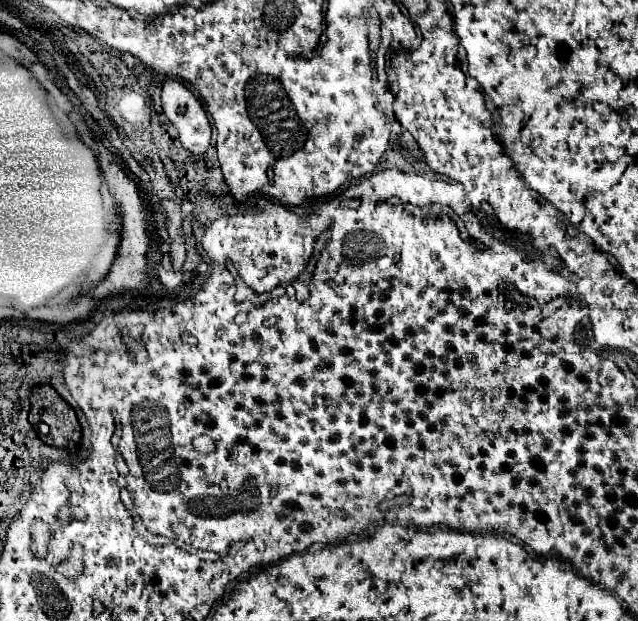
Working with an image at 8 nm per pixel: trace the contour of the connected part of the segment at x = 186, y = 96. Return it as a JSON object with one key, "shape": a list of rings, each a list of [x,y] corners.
{"shape":[[[166,81],[162,87],[162,109],[178,129],[180,143],[192,155],[202,155],[210,147],[210,123],[200,99],[182,83]]]}

